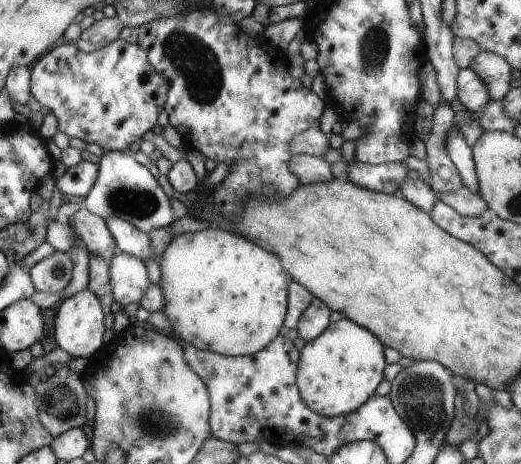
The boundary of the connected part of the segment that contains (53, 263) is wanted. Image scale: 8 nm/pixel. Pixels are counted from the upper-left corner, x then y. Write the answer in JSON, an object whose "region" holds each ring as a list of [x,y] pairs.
{"region":[[[56,251],[53,256],[44,258],[41,262],[38,262],[33,268],[31,268],[31,280],[35,291],[56,293],[61,292],[72,279],[73,274],[73,261],[70,259],[68,252]]]}

